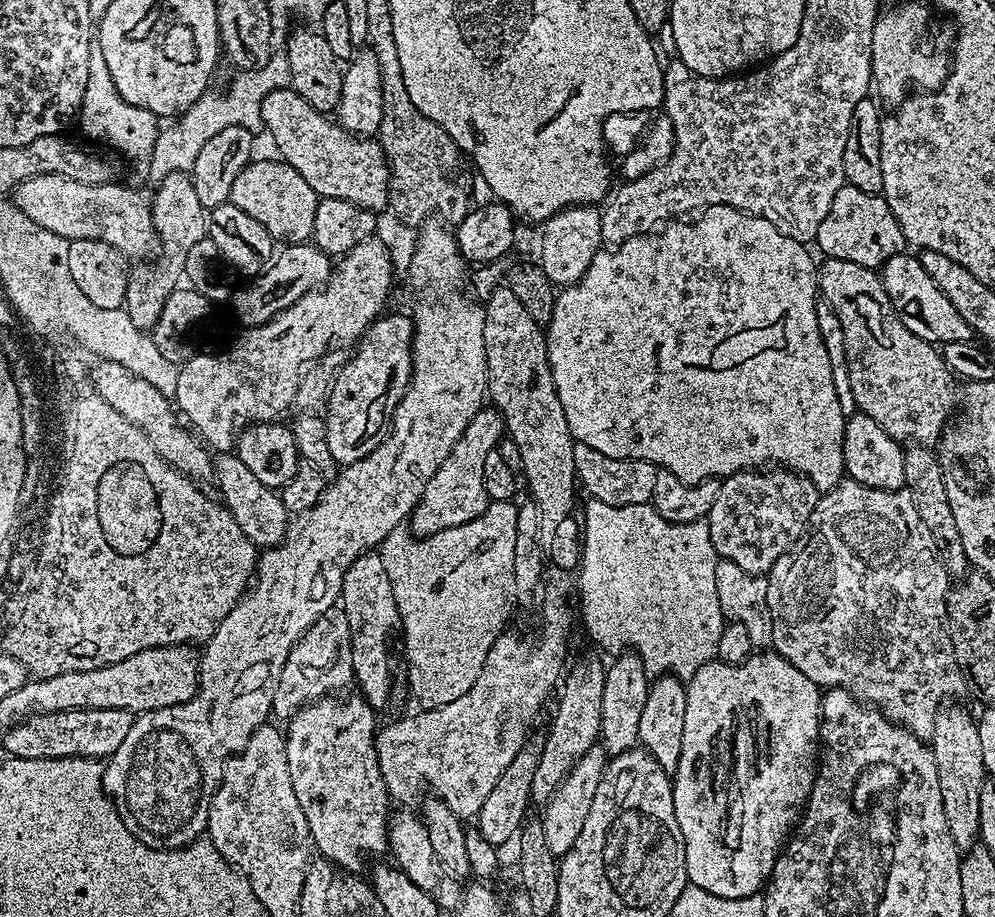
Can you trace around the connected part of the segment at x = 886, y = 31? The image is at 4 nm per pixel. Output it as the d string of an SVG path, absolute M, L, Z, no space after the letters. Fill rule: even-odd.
M912 2L900 4L897 8L888 8L876 17L872 31L872 88L874 96L881 105L895 106L909 95L908 87L913 84L916 90L935 90L943 86L950 71L950 56L940 44L932 41L932 28L928 25L928 12L922 5Z

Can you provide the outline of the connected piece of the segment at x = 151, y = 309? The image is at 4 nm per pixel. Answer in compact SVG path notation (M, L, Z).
M189 173L166 174L166 178L159 180L155 187L156 193L150 196L150 205L153 228L159 240L158 255L131 265L124 299L124 308L134 326L145 330L151 330L156 325L162 314L162 306L166 306L166 298L170 298L172 291L185 279L184 267L190 246L208 236L206 210L202 202L198 202L198 193L194 191L194 182Z

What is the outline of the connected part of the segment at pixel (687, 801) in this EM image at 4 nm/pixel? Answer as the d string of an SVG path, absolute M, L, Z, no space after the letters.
M772 650L753 653L740 664L721 662L714 658L704 663L692 675L691 680L687 681L686 688L688 693L682 696L682 703L686 706L686 722L682 729L682 751L679 754L678 766L672 774L672 792L675 818L678 819L679 830L682 831L683 842L686 844L688 883L693 888L701 888L704 892L714 894L720 900L737 900L757 895L767 885L774 862L793 831L804 805L807 804L812 784L816 780L820 745L818 736L822 717L821 689L792 663Z

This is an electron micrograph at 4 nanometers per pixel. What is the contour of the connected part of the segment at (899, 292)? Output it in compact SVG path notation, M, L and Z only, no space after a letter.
M901 254L890 258L884 263L883 268L879 269L880 280L884 283L894 314L898 314L902 326L906 326L910 334L918 334L918 338L937 346L963 340L971 341L974 333L966 318L962 318L962 314L954 310L950 298L946 298L946 294L938 290L938 282L934 282L934 278L930 278L930 274L922 270L922 262L919 258L908 255Z

